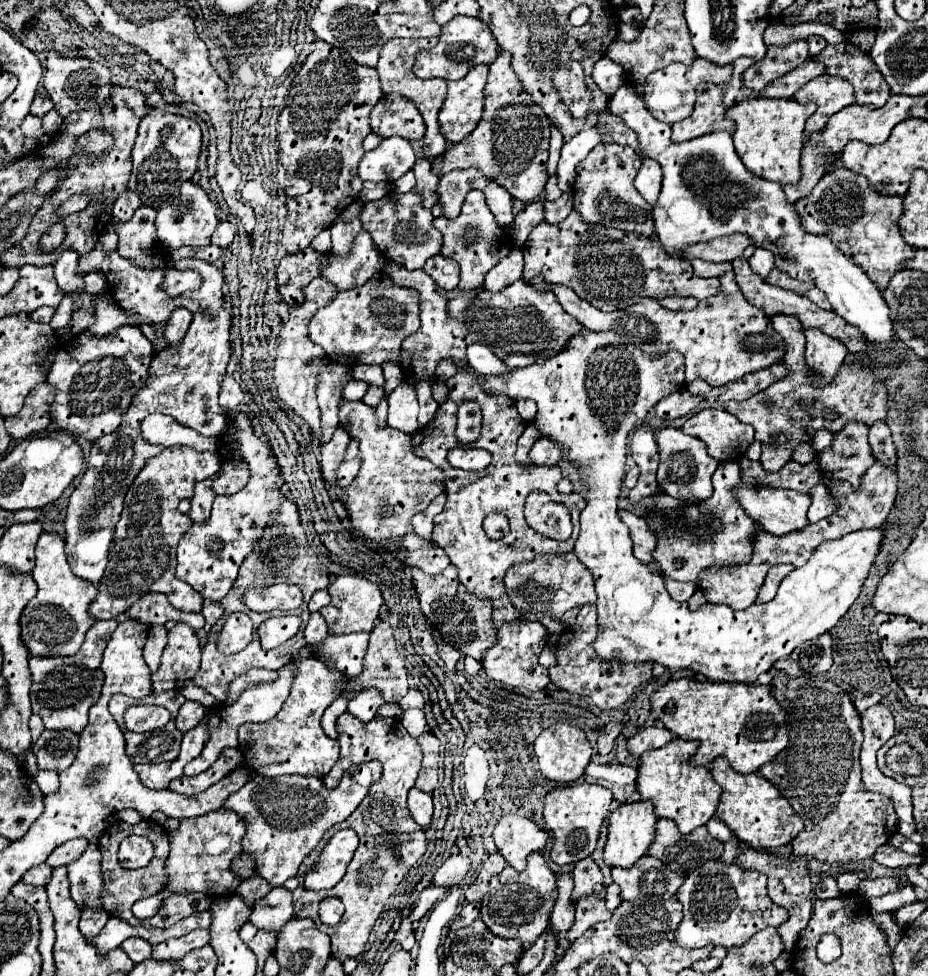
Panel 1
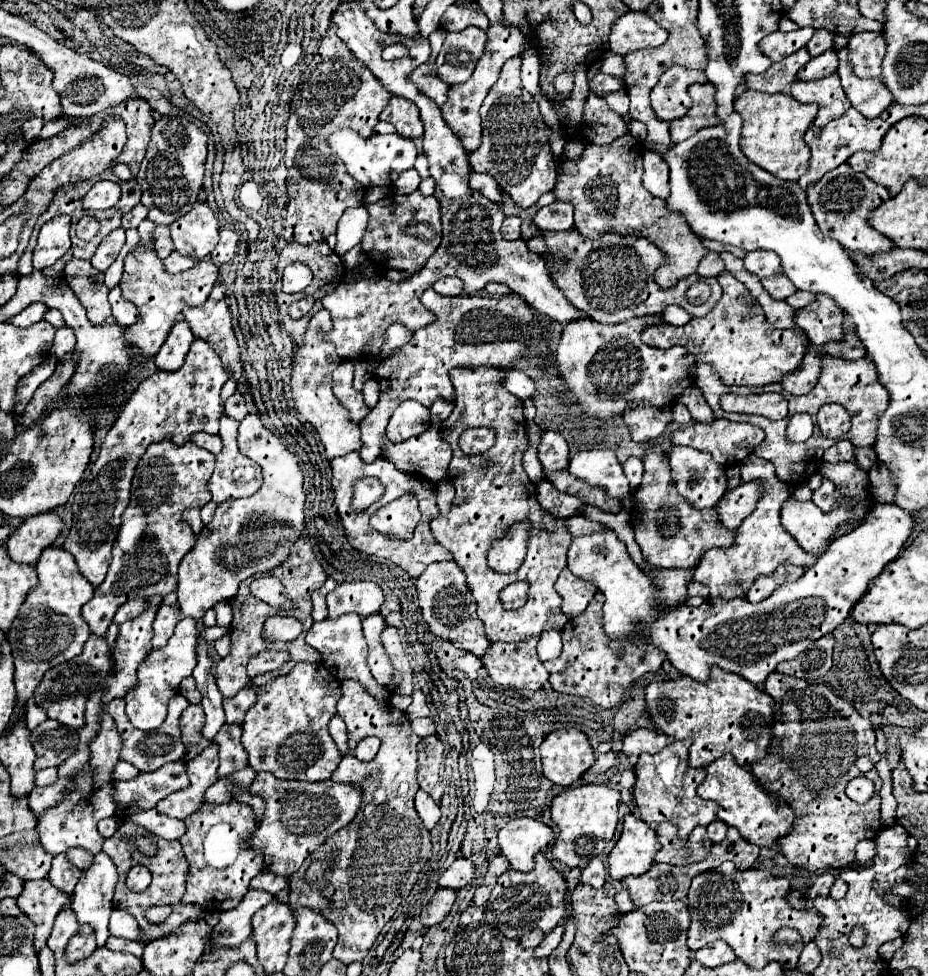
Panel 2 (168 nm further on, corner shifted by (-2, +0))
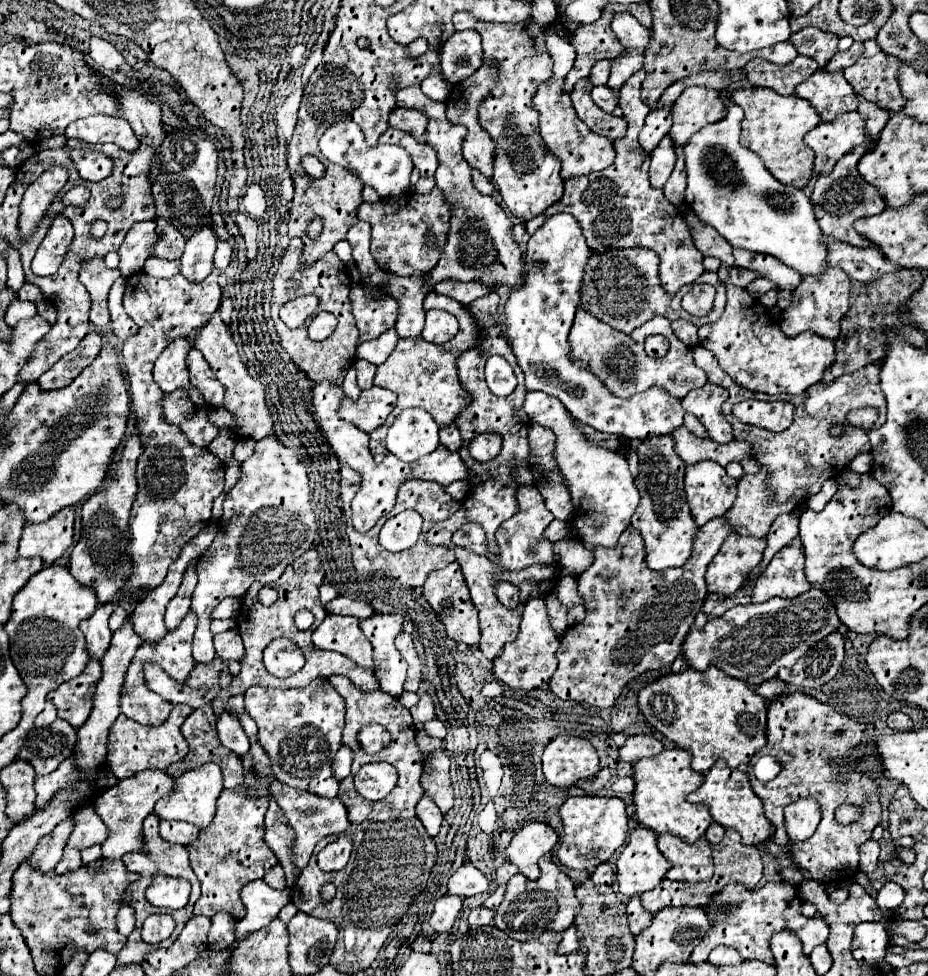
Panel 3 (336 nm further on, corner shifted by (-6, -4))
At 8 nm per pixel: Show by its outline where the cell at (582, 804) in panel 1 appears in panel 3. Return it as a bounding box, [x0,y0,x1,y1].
[557,796,627,872]

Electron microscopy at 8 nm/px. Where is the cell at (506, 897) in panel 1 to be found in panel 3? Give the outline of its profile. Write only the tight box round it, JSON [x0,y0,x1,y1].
[495,858,579,942]

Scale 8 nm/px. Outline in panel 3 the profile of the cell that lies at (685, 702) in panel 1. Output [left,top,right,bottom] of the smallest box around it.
[639,666,767,772]

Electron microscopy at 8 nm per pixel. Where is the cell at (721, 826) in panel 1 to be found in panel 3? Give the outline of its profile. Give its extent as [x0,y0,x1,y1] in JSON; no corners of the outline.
[705,824,725,844]

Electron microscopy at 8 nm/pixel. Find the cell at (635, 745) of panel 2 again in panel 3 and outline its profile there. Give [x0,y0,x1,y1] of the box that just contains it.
[619,736,663,762]

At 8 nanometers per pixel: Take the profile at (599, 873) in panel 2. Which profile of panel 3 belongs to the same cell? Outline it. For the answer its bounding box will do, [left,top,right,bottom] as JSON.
[591,862,615,892]

